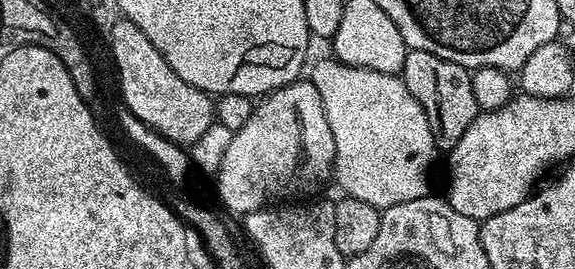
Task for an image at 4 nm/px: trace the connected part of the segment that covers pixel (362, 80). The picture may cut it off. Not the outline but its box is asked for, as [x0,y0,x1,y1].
[311,56,435,208]

